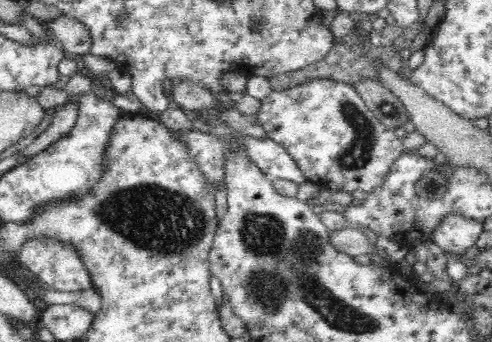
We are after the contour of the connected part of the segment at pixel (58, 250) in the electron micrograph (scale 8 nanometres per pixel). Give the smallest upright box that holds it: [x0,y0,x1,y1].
[19,235,94,292]

